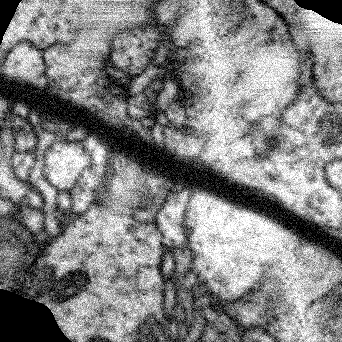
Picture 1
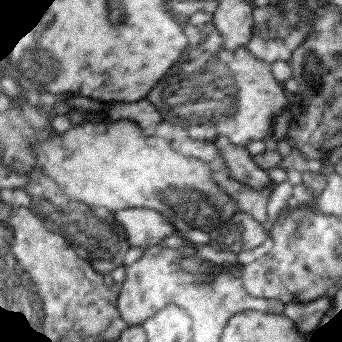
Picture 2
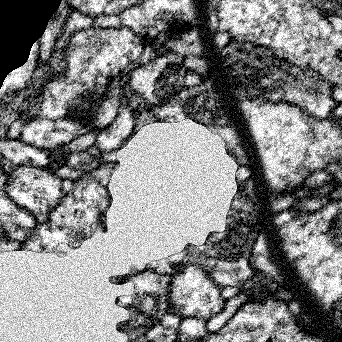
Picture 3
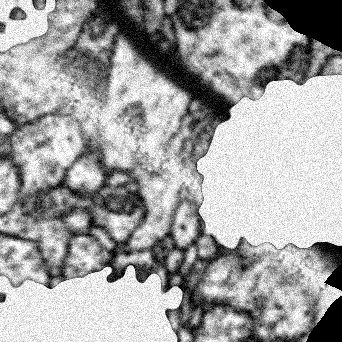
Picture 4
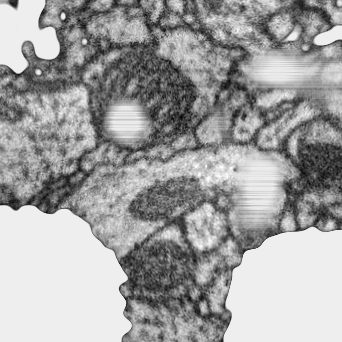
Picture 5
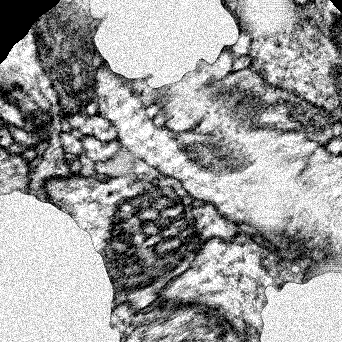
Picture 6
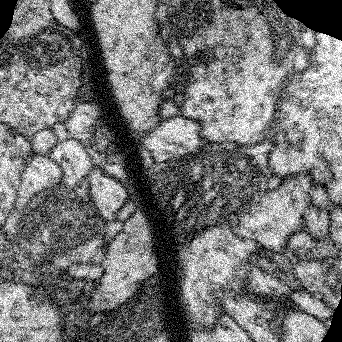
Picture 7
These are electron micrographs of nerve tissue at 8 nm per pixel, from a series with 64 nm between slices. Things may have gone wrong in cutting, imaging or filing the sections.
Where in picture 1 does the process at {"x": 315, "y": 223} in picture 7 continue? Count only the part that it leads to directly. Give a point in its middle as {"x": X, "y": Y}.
{"x": 23, "y": 164}

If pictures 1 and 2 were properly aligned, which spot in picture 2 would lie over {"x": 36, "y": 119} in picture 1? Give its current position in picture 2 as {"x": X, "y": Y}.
{"x": 280, "y": 7}

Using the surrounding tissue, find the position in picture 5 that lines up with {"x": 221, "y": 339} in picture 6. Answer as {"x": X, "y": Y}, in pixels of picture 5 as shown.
{"x": 13, "y": 81}

